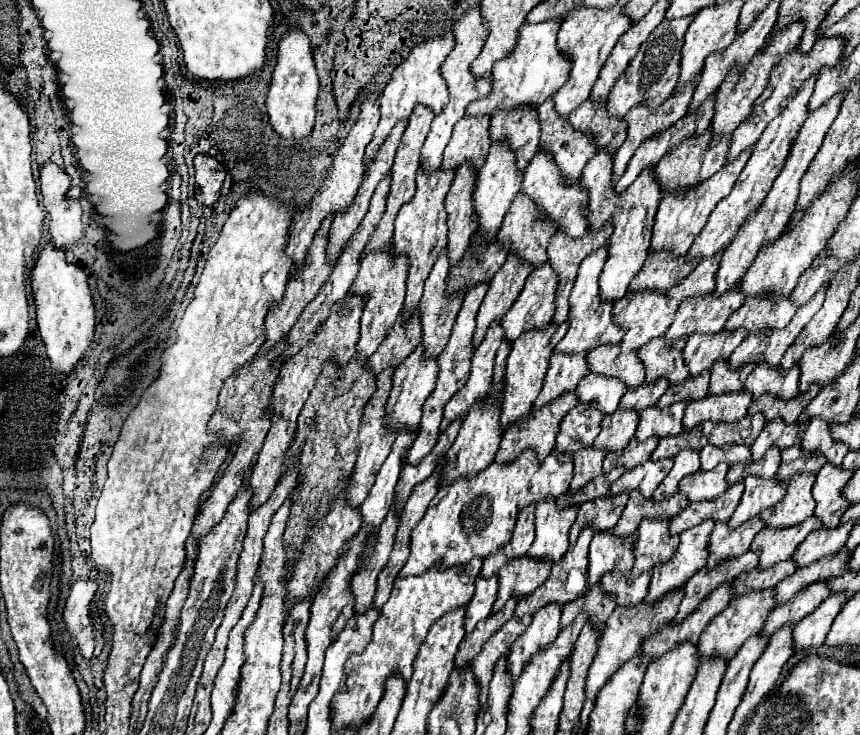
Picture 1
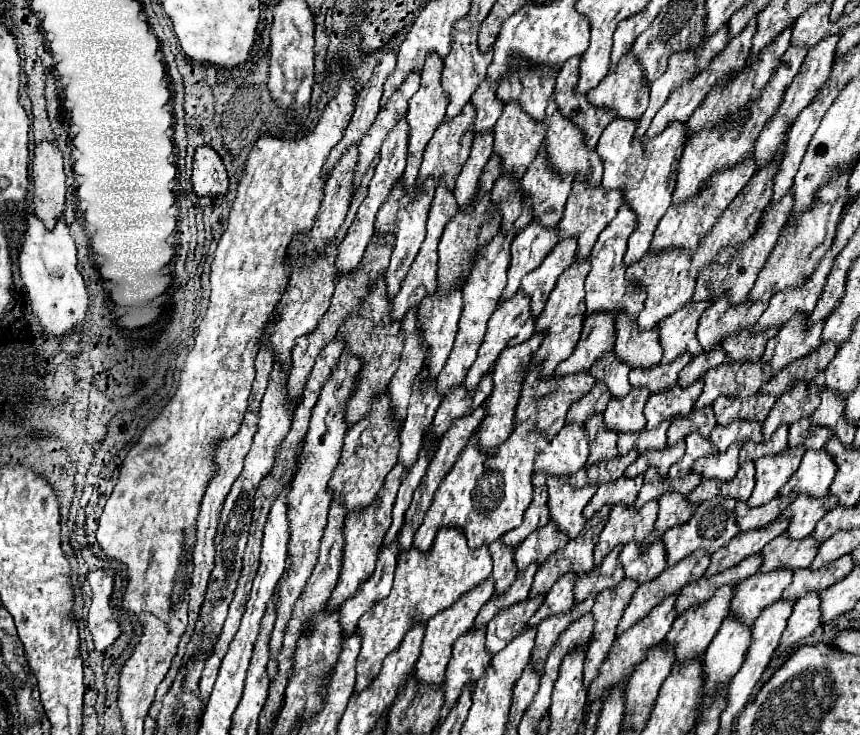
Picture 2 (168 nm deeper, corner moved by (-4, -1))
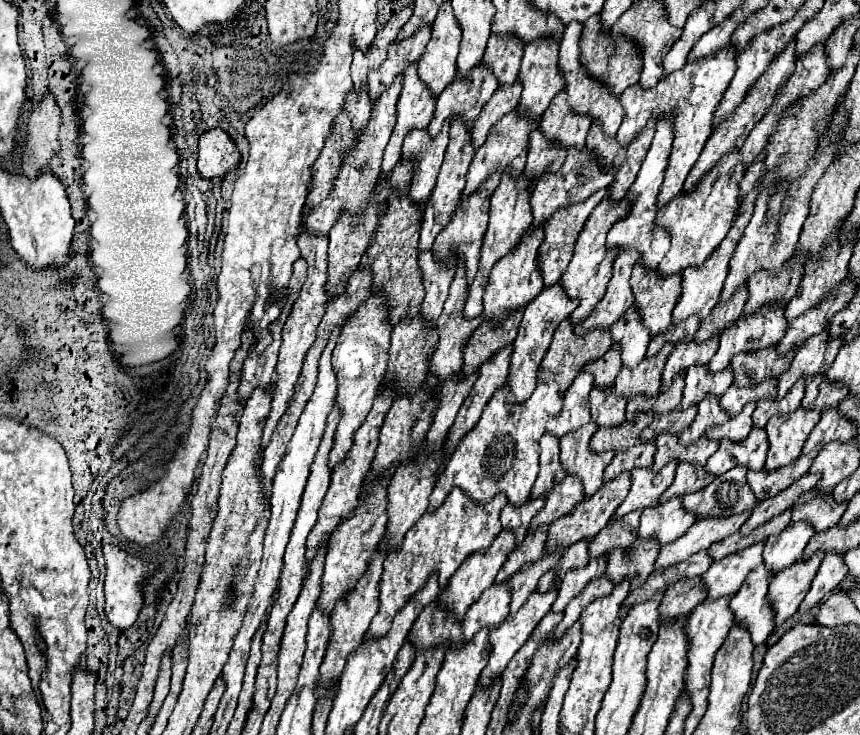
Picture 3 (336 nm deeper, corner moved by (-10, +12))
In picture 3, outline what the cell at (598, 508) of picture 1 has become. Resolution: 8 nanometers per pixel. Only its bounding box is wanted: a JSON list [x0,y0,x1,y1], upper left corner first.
[604,444,656,482]

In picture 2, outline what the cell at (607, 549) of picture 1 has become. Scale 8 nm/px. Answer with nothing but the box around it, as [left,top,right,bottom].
[594,501,658,565]

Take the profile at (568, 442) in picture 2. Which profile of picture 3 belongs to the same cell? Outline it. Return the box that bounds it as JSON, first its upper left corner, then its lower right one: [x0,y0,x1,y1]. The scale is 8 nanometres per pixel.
[546,372,594,438]

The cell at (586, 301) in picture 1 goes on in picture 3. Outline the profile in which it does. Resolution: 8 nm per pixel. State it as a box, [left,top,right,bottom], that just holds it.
[608,114,674,270]

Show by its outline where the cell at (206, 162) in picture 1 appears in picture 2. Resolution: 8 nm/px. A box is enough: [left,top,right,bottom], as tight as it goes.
[192,145,228,197]

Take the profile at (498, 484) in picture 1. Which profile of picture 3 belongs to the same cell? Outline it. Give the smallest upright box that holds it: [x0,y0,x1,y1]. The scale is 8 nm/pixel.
[428,382,564,512]

